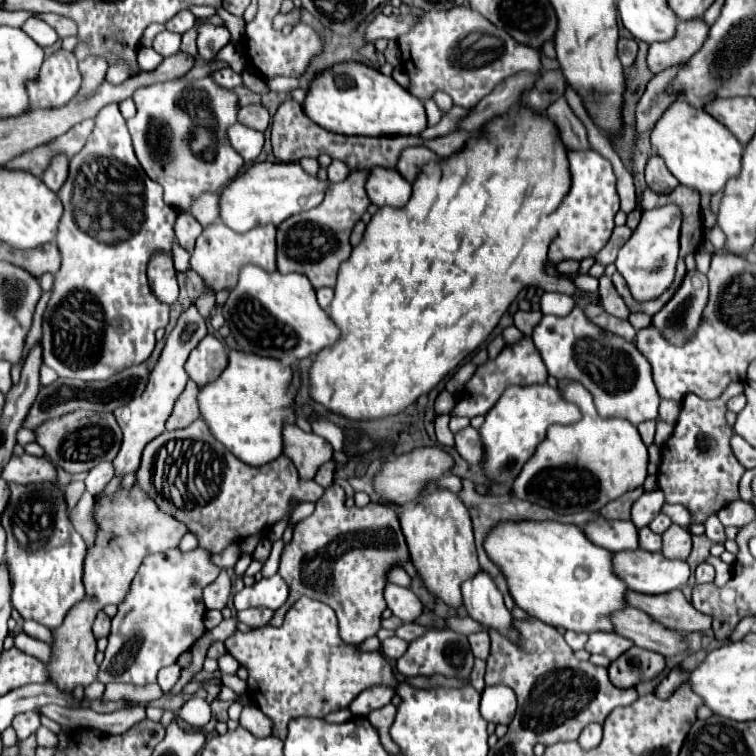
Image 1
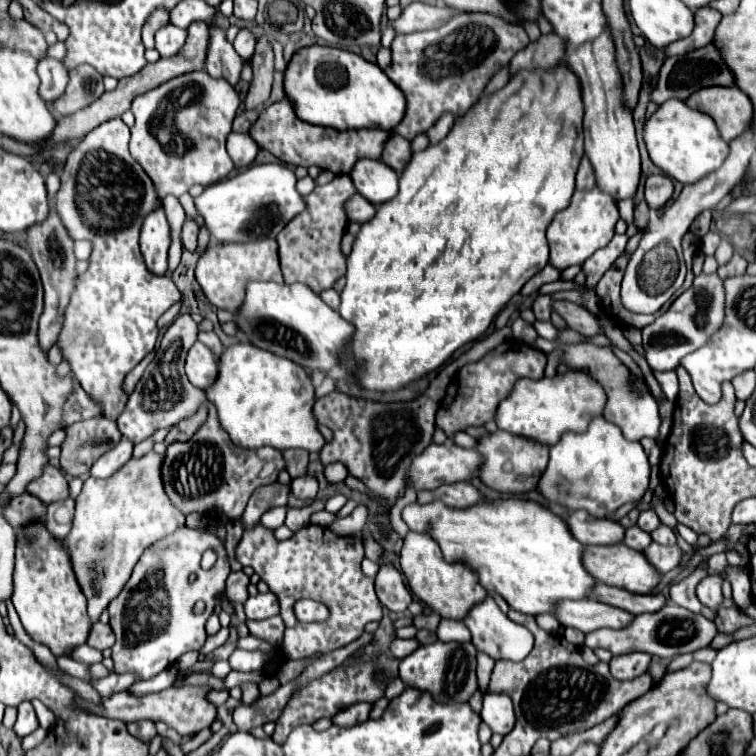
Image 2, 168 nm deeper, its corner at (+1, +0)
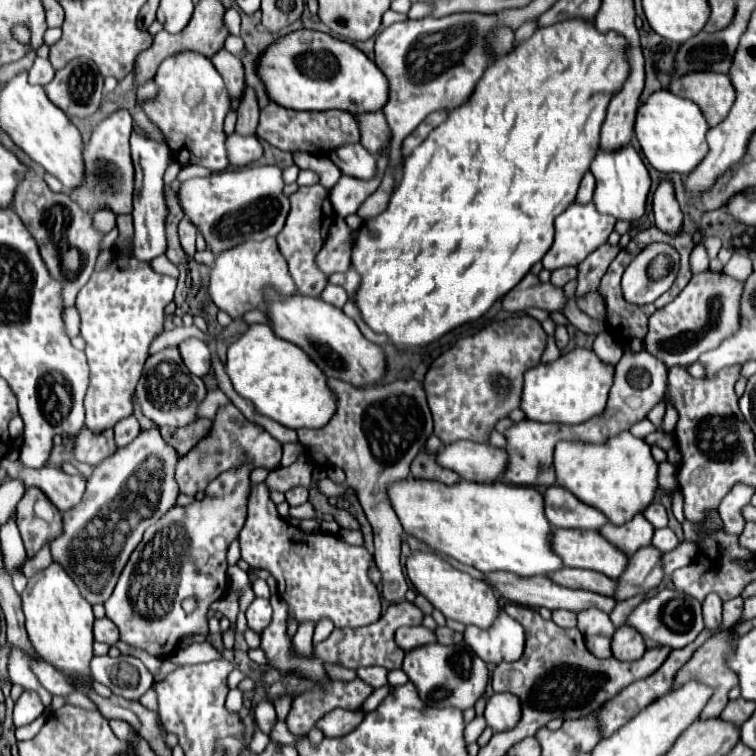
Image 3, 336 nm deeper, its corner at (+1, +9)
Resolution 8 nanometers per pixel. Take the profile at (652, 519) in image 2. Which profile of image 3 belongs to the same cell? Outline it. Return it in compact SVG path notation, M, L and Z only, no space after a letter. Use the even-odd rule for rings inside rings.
M652 502L652 504L650 504L642 514L646 516L648 522L652 522L654 528L664 528L664 526L668 524L666 510L664 510L664 506L662 506L660 502Z

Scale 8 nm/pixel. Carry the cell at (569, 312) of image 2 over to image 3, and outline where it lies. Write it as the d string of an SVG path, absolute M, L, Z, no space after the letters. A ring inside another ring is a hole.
M526 274L522 282L502 300L502 308L508 312L524 312L532 306L546 312L560 312L566 304L568 298L562 288L552 286L550 282L542 284L534 274Z

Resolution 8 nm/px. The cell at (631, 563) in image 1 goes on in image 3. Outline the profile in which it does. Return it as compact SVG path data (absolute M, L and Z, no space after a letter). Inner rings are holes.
M554 530L554 550L570 568L586 568L620 578L630 556L594 530Z

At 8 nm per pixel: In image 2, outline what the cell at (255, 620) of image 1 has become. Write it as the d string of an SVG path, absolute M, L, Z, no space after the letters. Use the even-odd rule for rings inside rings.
M276 615L276 617L270 617L270 619L264 619L264 621L246 621L250 633L254 637L260 637L260 639L266 639L274 645L282 645L282 637L284 637L284 623L282 623L282 617Z

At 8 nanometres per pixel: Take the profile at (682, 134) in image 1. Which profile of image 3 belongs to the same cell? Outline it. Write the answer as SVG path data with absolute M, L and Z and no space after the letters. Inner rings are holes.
M658 90L654 92L640 108L636 116L634 134L640 142L640 148L648 162L660 170L660 172L676 172L676 174L690 174L708 154L708 122L702 114L702 110L686 98L680 98L672 94L670 90Z

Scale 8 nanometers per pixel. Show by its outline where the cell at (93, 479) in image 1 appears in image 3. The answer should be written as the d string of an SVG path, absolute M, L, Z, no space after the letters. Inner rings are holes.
M134 416L124 418L122 422L118 422L114 426L114 442L118 448L130 444L138 434L140 434L140 426L138 426L138 420Z

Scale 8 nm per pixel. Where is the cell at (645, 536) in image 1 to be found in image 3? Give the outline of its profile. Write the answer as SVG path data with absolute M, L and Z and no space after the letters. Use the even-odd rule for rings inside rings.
M634 514L634 518L626 524L606 524L600 534L606 536L608 542L614 542L614 546L618 546L620 550L626 550L626 554L634 554L638 548L652 542L654 526L642 514Z

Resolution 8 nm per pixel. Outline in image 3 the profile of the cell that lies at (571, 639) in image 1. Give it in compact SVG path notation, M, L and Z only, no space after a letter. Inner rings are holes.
M556 610L556 612L552 612L552 620L560 628L574 628L576 626L576 614L568 612L568 610Z

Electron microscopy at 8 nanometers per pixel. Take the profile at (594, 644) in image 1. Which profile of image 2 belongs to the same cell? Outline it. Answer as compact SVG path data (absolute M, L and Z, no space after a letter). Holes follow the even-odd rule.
M668 603L666 607L662 607L662 611L656 613L646 613L646 615L636 615L634 623L630 623L630 627L624 627L622 631L614 631L614 629L598 629L586 635L584 645L590 649L596 647L604 647L608 651L612 651L612 655L624 655L624 653L634 653L634 651L644 651L648 655L656 655L656 657L664 657L664 659L672 659L676 655L682 653L692 653L696 649L702 649L706 645L712 643L712 639L716 637L716 625L714 621L686 611L684 607L678 607L674 603Z

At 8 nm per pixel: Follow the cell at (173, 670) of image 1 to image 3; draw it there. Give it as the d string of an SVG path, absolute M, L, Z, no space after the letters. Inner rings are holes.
M94 656L90 662L90 676L92 676L92 680L106 684L112 690L112 694L116 694L116 696L124 696L128 700L138 700L154 684L154 678L148 672L148 668L142 666L142 662L138 658L126 656L124 662L138 670L136 682L128 682L122 678L122 668L124 668L122 656L120 658Z

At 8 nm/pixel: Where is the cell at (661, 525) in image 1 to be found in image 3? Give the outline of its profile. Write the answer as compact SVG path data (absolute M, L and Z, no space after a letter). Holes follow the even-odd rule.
M666 526L666 528L658 528L654 530L654 538L652 538L652 544L662 550L662 552L670 552L678 546L678 538L676 534Z

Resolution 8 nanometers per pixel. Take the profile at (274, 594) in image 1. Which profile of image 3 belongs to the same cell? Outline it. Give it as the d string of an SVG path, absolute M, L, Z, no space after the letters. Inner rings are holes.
M254 598L254 602L246 610L248 626L260 634L270 624L270 614L272 614L270 600L268 598Z

